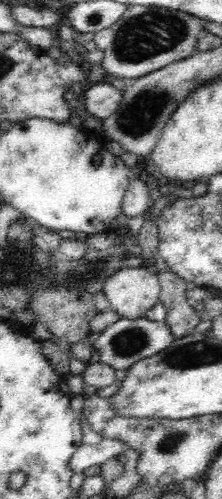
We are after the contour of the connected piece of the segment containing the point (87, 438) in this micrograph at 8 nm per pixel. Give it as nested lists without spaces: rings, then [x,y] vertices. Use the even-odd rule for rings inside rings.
[[[85,419],[81,421],[83,431],[82,445],[70,457],[70,470],[80,473],[92,465],[101,466],[111,457],[118,457],[124,453],[125,443],[119,439],[110,439],[94,431]]]

